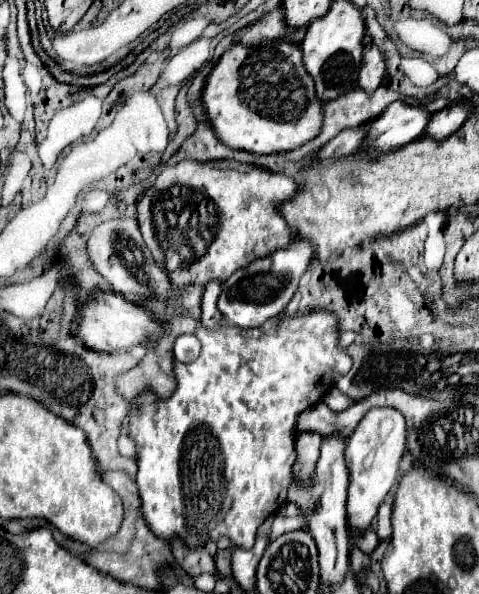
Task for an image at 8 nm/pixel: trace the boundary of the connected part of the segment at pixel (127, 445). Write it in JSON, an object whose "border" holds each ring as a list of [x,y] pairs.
{"border":[[[123,430],[119,436],[119,452],[123,452],[123,456],[135,456],[137,454],[135,440],[129,436],[127,430]]]}

